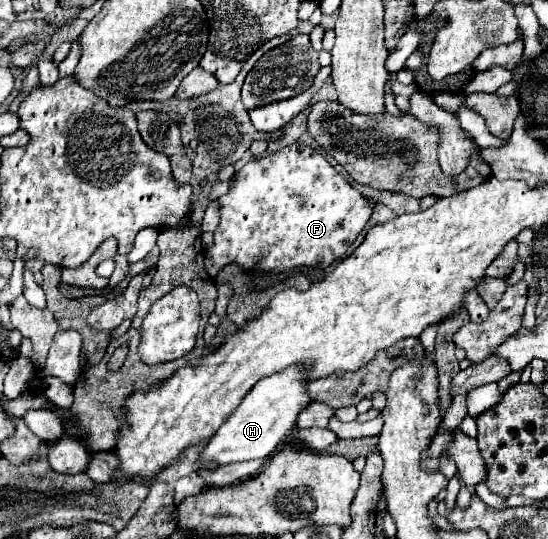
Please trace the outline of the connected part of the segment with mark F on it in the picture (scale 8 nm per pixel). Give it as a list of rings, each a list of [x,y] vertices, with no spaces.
[[[288,144],[244,164],[218,204],[220,224],[214,246],[204,256],[212,278],[226,264],[238,264],[246,272],[274,274],[300,266],[326,268],[346,254],[374,210],[374,204],[322,152],[306,144]]]

